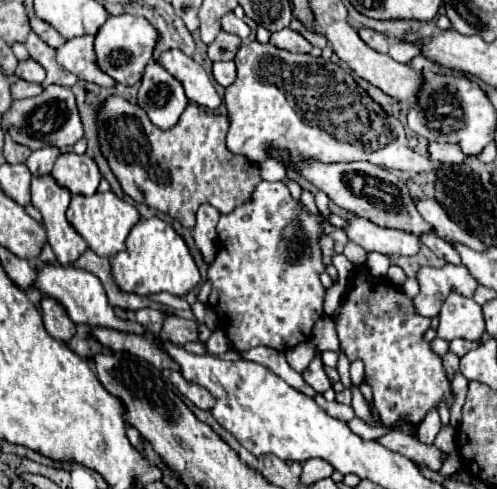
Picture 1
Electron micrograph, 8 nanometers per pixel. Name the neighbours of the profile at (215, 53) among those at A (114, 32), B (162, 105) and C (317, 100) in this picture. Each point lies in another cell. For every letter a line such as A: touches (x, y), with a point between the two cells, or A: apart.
A: apart
B: apart
C: touches (238, 50)

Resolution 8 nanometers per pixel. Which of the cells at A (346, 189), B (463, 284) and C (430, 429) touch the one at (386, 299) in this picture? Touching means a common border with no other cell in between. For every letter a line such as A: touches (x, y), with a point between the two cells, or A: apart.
A: apart
B: touches (418, 312)
C: touches (425, 416)

